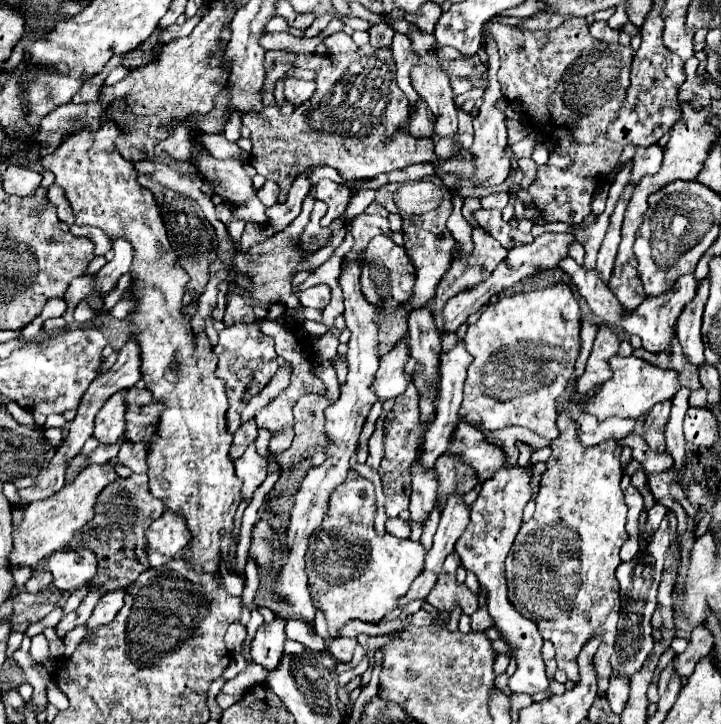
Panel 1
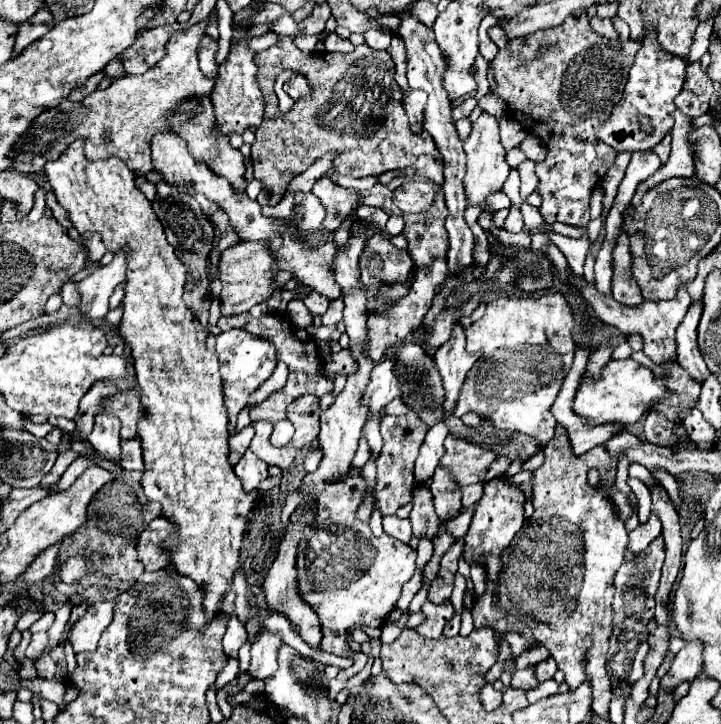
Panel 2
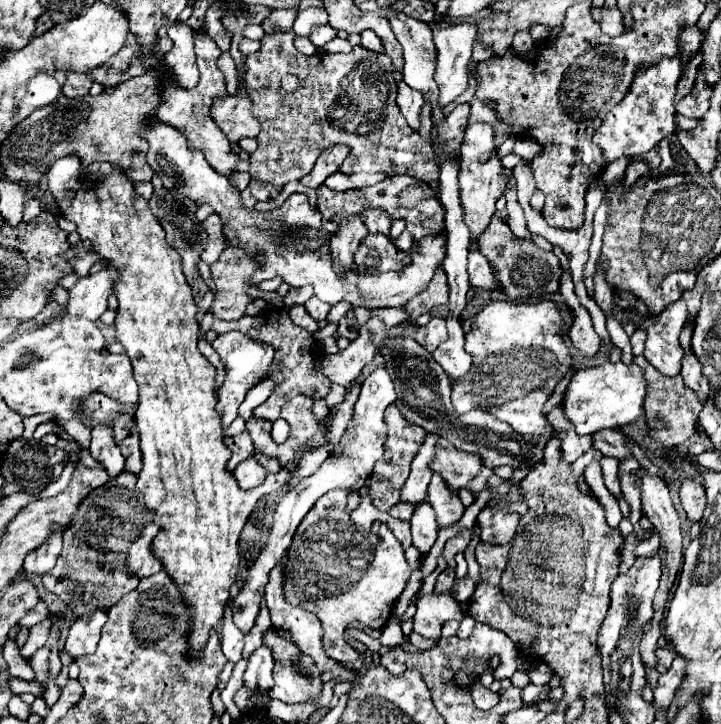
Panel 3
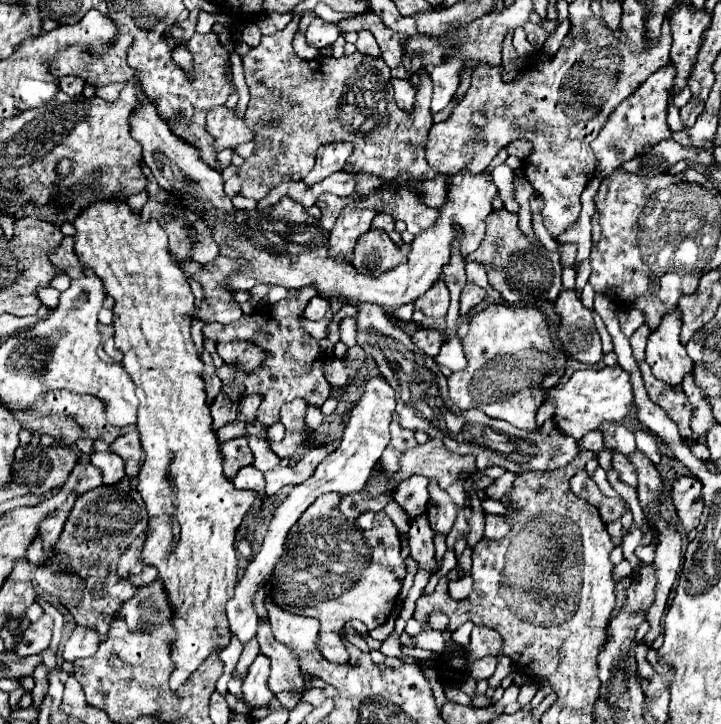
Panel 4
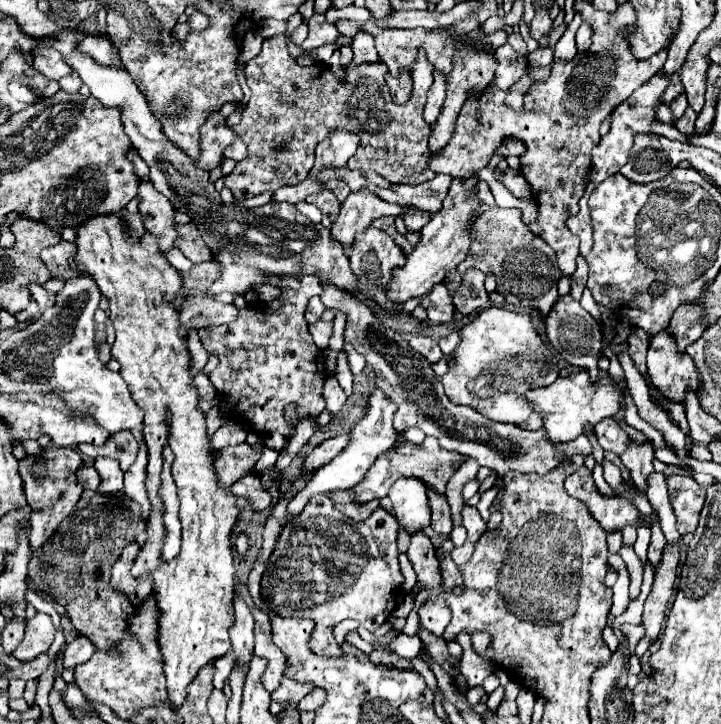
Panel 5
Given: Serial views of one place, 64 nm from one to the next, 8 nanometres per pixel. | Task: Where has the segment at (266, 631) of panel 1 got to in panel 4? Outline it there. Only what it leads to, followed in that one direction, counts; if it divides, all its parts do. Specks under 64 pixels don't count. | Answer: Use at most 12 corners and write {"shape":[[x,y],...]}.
{"shape":[[258,654],[242,684],[250,708],[268,706],[268,656]]}

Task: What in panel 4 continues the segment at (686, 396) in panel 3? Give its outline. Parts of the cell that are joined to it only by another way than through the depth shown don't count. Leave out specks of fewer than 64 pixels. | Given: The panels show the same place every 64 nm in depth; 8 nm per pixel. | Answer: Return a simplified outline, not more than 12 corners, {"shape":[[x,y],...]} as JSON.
{"shape":[[638,362],[650,400],[664,408],[682,440],[690,428],[692,404],[682,388],[668,388]]}

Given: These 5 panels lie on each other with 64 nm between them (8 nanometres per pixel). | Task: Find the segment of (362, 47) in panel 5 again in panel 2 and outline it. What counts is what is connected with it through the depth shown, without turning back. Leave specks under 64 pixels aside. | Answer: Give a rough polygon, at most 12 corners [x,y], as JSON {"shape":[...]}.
{"shape":[[382,28],[364,32],[366,44],[374,50],[388,50],[392,32]]}

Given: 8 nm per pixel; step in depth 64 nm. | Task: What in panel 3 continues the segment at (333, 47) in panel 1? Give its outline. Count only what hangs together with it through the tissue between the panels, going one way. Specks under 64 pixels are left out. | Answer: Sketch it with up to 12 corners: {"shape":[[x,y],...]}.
{"shape":[[336,36],[322,50],[326,52],[352,52],[348,40]]}

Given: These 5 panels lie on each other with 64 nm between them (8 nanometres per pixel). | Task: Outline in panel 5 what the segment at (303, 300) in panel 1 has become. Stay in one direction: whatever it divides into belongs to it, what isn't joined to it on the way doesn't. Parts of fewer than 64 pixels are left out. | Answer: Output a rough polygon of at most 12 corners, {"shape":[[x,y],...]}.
{"shape":[[320,296],[310,298],[306,306],[306,322],[320,320],[324,304]]}

